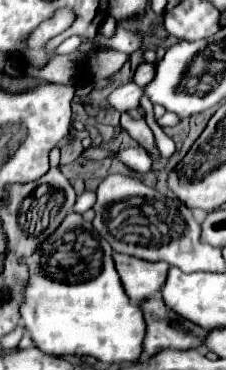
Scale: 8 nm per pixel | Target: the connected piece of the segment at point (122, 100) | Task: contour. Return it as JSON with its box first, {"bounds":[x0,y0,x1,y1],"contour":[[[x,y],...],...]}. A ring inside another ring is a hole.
{"bounds":[107,83,145,113],"contour":[[[125,83],[117,89],[113,89],[107,101],[115,111],[125,113],[133,107],[139,107],[139,99],[141,99],[143,93],[145,93],[145,89],[139,89],[135,83]]]}

